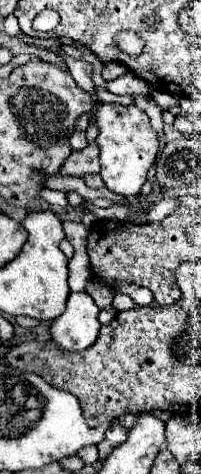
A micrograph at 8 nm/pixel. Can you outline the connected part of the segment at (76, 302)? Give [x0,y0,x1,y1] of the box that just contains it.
[50,293,98,353]

